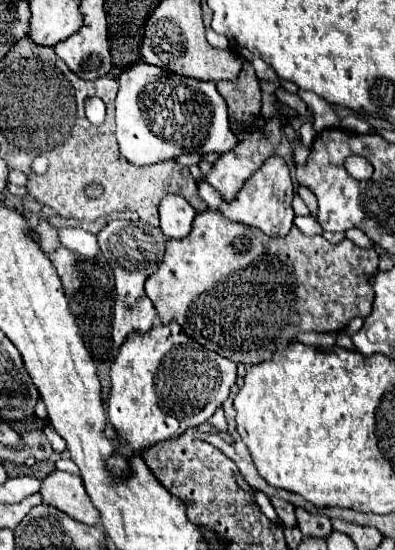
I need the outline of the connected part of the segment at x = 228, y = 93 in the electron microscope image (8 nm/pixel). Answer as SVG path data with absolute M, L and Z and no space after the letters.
M244 61L236 81L218 81L216 87L228 103L230 119L240 125L250 125L256 119L262 105L260 83L254 73L254 67L248 61Z

